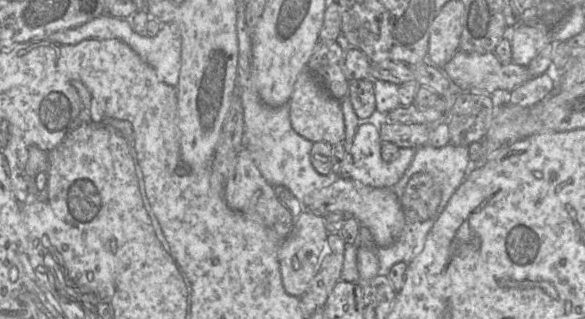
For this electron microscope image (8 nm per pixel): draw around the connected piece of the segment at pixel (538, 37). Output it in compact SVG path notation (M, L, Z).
M522 22L513 28L508 27L507 36L511 40L512 62L527 67L533 58L551 42L549 30L546 27Z

